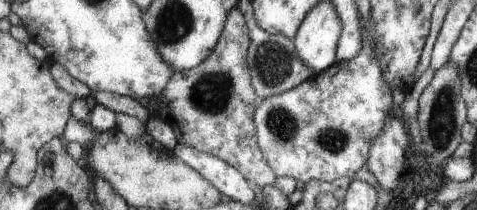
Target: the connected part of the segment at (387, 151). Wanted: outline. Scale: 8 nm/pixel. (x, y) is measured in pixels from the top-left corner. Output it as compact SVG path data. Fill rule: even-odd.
M400 113L391 115L383 125L382 133L370 144L369 160L366 165L385 190L393 191L403 174L403 162L409 148L411 136L400 119Z

